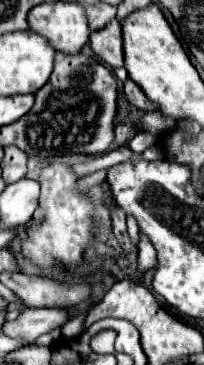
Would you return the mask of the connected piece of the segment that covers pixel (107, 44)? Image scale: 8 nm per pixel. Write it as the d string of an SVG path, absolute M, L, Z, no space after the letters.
M112 20L112 24L106 24L104 28L92 32L88 44L100 62L104 62L112 68L124 66L122 28L120 28L118 20Z

